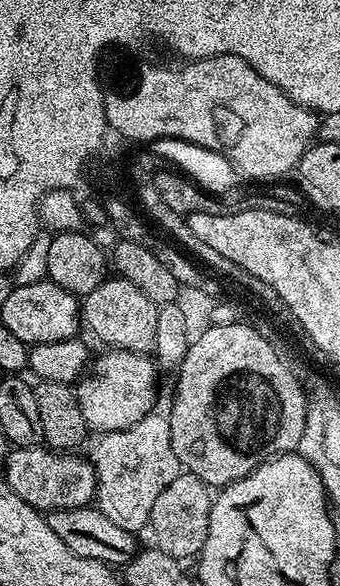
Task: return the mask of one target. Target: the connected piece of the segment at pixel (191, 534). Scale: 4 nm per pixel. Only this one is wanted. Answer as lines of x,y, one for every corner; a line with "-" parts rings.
180,473
168,487
157,496
149,532
155,538
154,546
180,561
194,560
205,545
209,533
209,513
211,512
212,488
202,483
196,475

